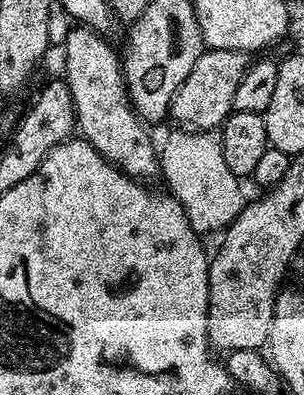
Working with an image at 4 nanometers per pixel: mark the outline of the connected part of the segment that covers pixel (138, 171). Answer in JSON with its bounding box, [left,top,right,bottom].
[62,25,158,179]

